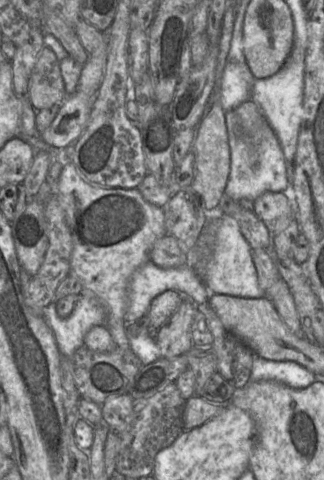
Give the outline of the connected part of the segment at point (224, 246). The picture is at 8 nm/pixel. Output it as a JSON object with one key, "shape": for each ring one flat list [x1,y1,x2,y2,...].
{"shape":[[221,215,215,222,215,237,206,263,203,283,211,294,241,298,262,298,265,292,258,284,257,271,252,258,252,248,242,235,237,221]]}

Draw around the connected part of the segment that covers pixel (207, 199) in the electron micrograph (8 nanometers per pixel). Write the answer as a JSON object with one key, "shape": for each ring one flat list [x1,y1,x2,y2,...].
{"shape":[[214,92,209,108,195,128,192,146,195,155,195,177,191,188,198,195,203,208,208,213,217,212,230,172,230,147,225,112,219,102,218,93]]}

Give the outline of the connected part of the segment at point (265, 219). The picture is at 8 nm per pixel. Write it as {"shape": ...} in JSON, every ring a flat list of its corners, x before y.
{"shape":[[265,192,253,201,253,212,273,234,283,230,295,216,295,210,282,192]]}

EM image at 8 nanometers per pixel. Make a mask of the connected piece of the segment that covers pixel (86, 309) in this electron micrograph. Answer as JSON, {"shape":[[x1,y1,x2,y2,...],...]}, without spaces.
{"shape":[[84,292,67,318,57,315,55,301,43,309,43,318,54,333,61,355,72,357,84,346,84,337,92,327,105,325,106,311,96,297]]}

